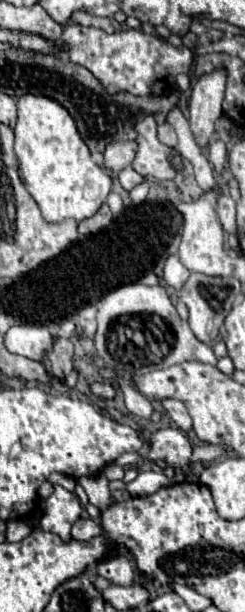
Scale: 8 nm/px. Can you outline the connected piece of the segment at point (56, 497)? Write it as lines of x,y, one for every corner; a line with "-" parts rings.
54,486
54,492
44,502
44,516
40,520
42,530
58,534
64,542
70,542
70,528
80,518
82,506
74,492
68,492
62,486

